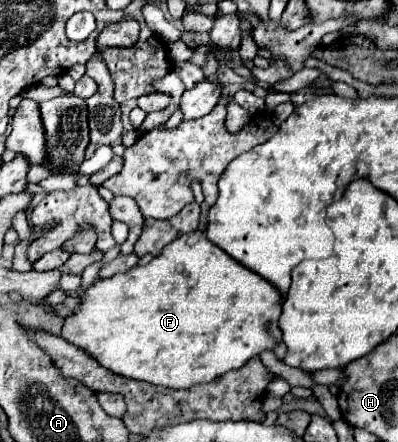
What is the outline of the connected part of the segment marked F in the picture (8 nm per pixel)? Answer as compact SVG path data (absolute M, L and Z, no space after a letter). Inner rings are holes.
M195 230L195 232L183 234L181 238L167 244L167 248L163 248L163 252L159 256L155 256L147 266L135 266L127 274L115 274L113 278L97 280L97 284L93 284L83 294L83 304L77 310L77 314L73 314L65 320L63 338L73 342L75 346L81 346L87 354L91 354L95 360L99 360L101 366L105 366L107 370L111 370L115 374L135 378L135 380L145 380L145 382L151 382L151 384L157 384L157 386L167 386L167 388L191 388L195 384L211 382L213 378L223 376L229 370L241 368L255 354L259 356L265 350L273 352L277 348L277 344L281 342L281 332L279 332L281 302L283 302L283 296L271 282L267 282L265 278L259 278L253 270L245 268L241 262L237 262L227 252L223 252L219 246L215 246L211 240L207 240L203 230Z

